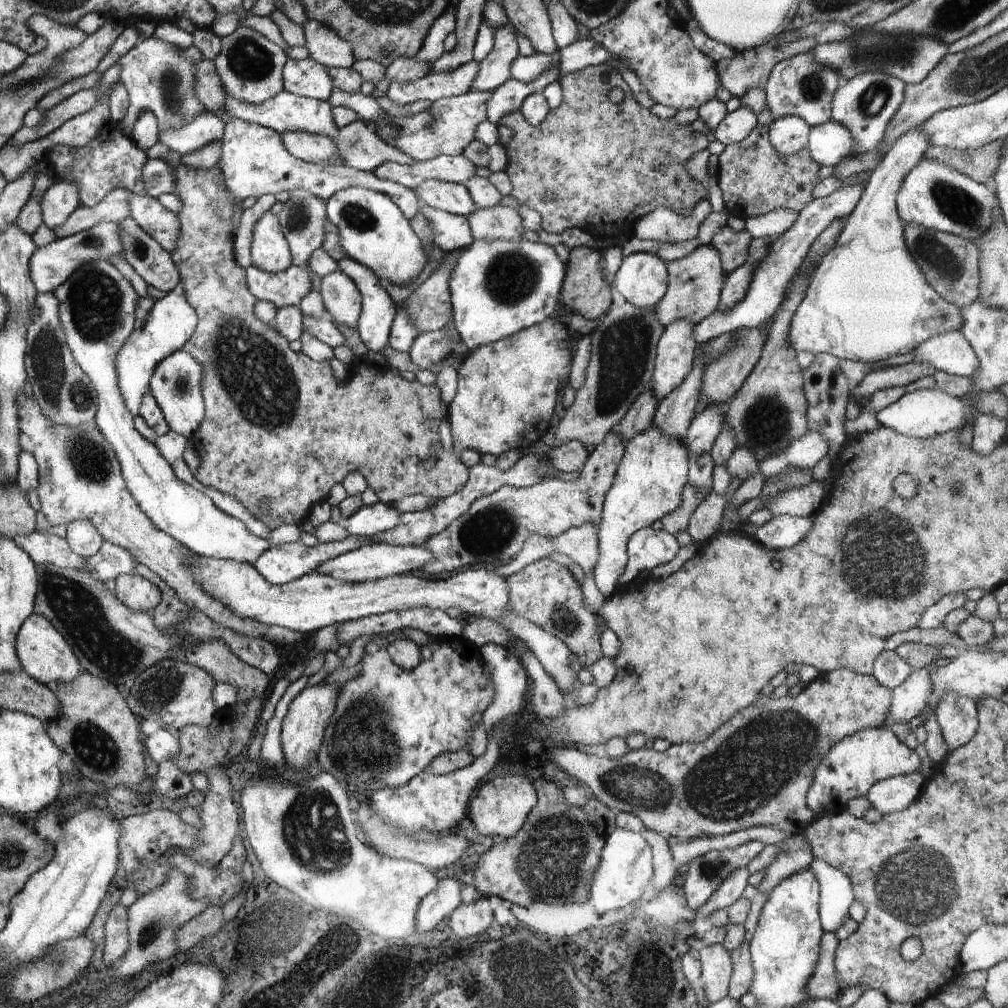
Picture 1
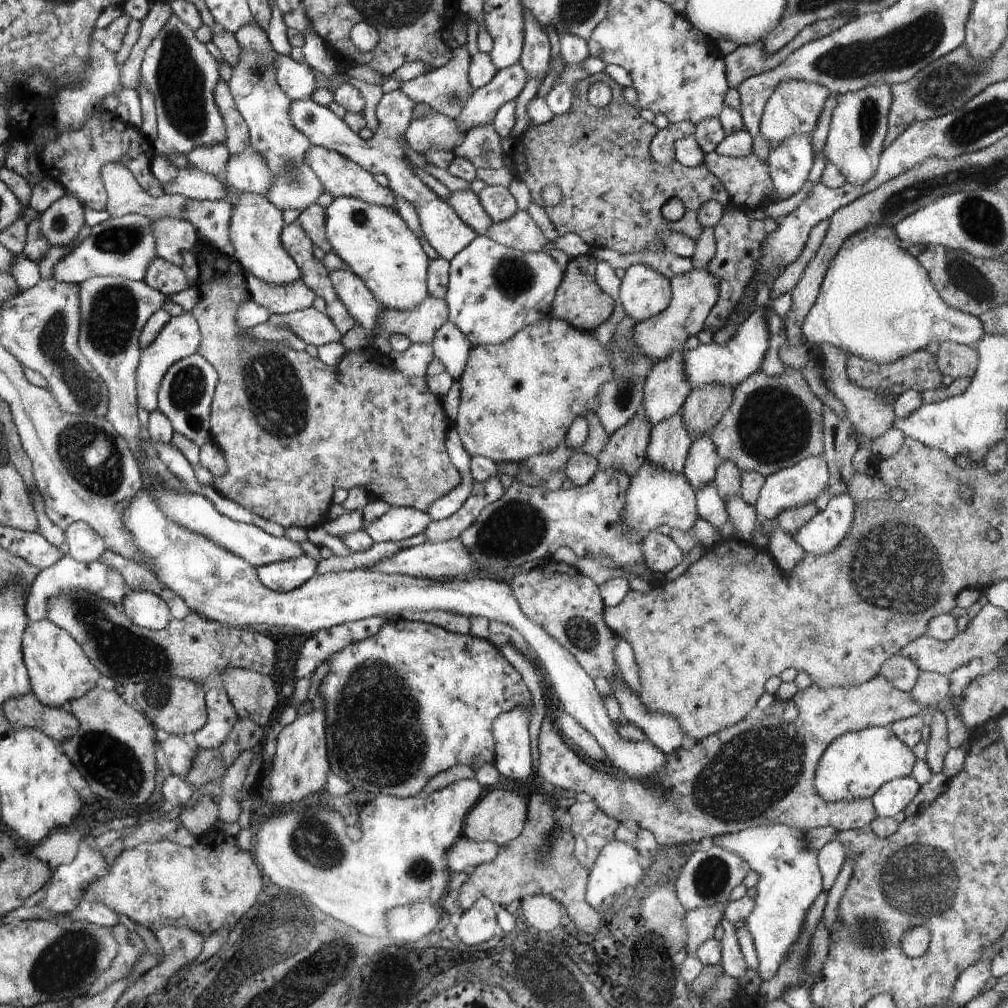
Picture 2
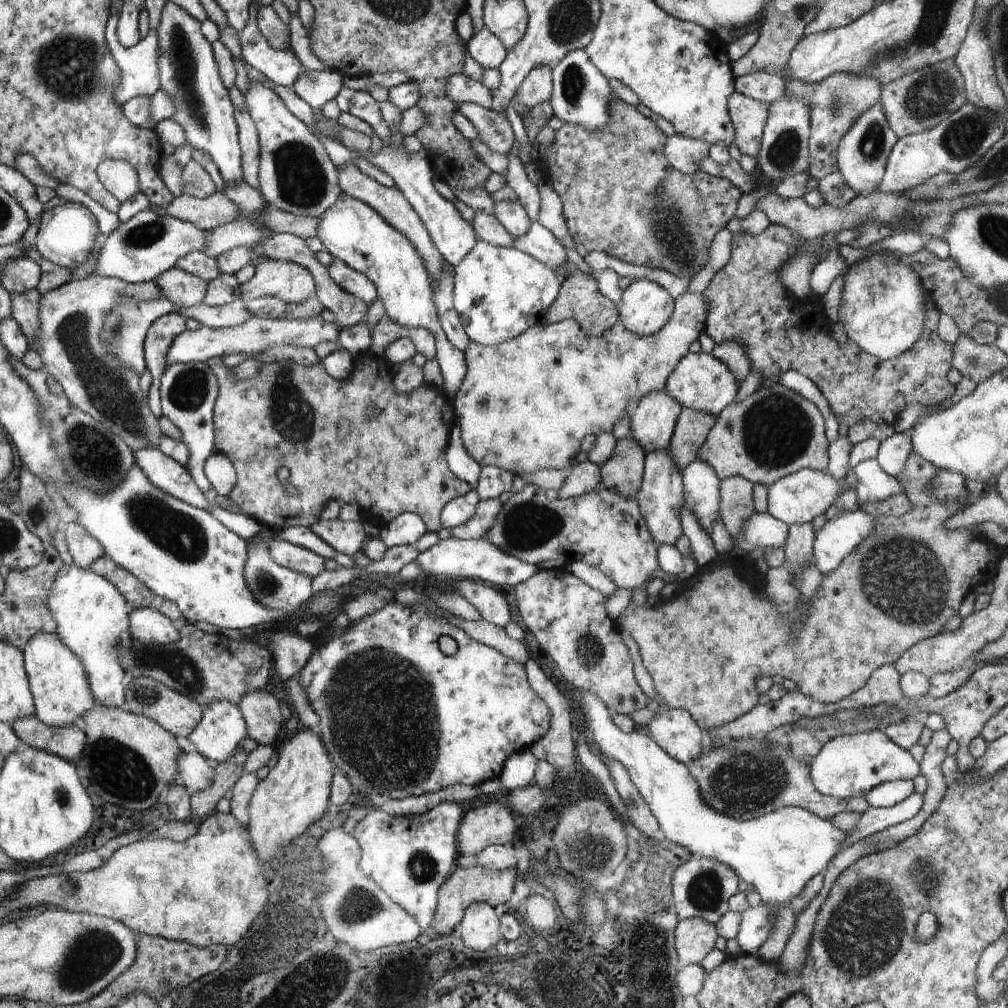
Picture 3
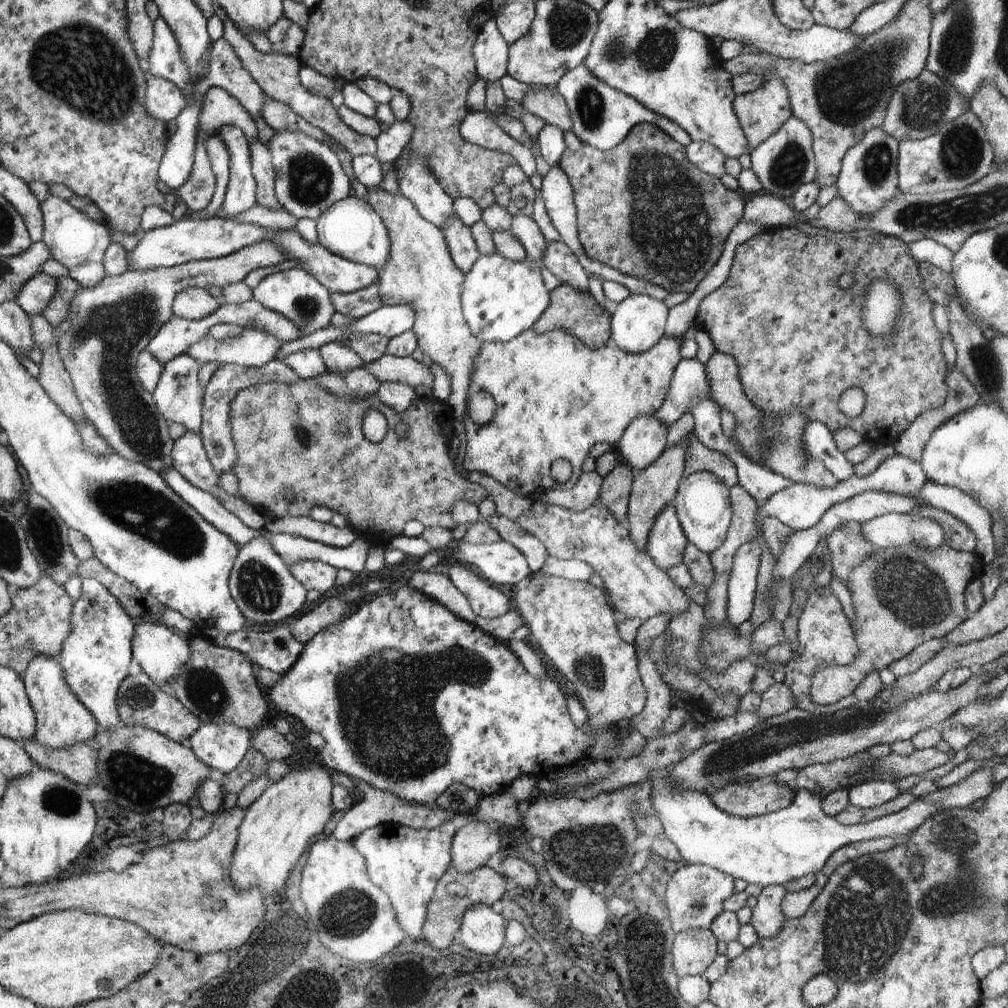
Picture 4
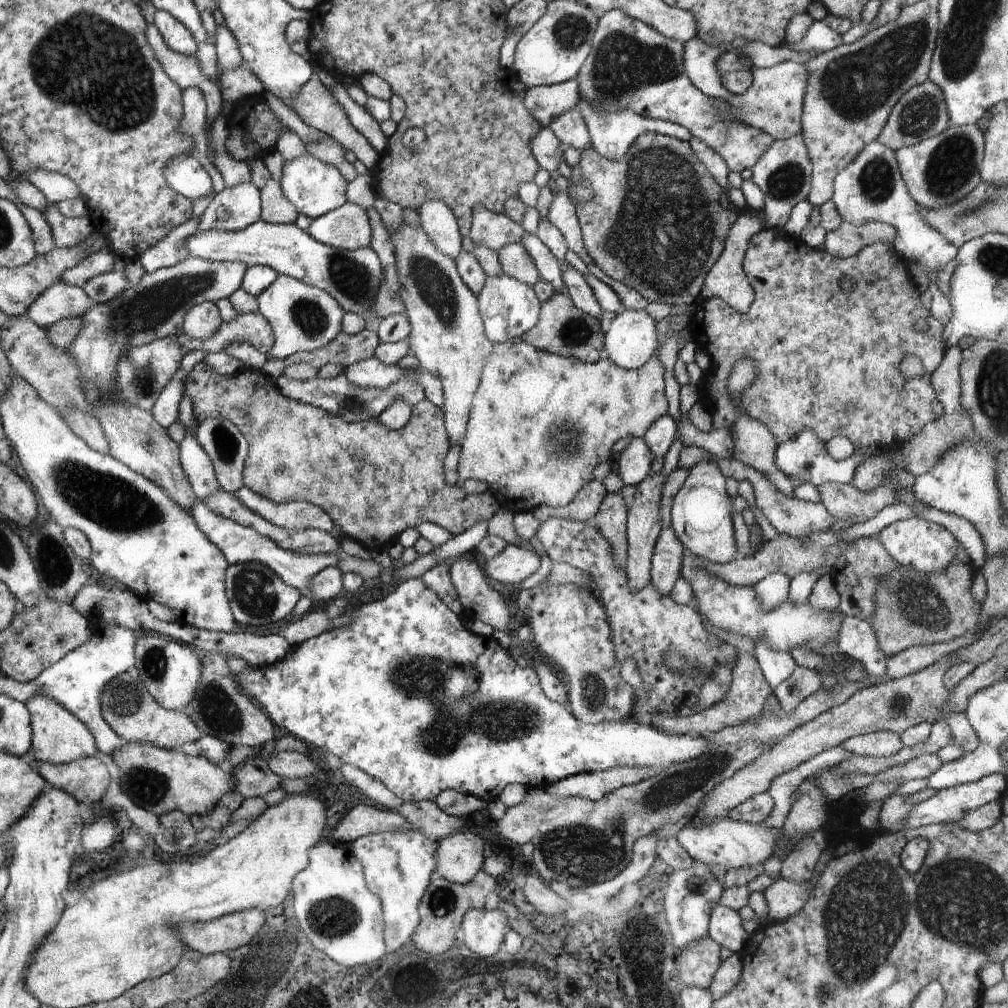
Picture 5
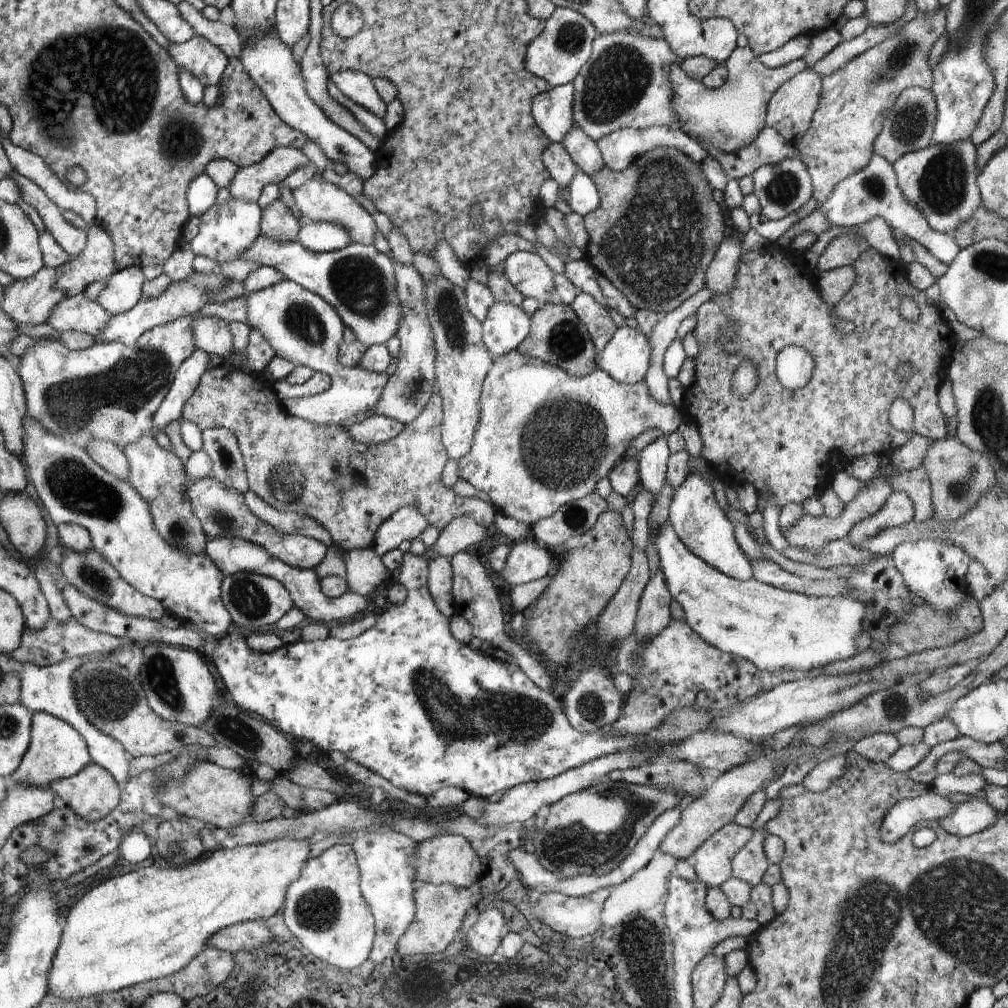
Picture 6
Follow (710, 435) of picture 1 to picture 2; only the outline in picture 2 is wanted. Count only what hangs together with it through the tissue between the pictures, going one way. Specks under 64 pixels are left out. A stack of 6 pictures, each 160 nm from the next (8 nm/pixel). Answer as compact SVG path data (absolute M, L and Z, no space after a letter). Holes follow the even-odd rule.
M709 434L691 442L683 475L695 493L715 480L718 463L719 456Z

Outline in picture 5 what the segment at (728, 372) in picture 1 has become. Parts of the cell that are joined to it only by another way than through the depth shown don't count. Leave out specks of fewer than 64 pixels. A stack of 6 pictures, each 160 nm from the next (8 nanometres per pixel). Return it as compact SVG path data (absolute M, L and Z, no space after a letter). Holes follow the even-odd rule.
M660 472L654 475L650 474L634 487L636 494L631 502L632 507L627 512L627 565L625 566L625 575L629 580L629 587L632 591L642 590L651 577L653 550L662 531L659 506L665 480L666 477L662 477Z

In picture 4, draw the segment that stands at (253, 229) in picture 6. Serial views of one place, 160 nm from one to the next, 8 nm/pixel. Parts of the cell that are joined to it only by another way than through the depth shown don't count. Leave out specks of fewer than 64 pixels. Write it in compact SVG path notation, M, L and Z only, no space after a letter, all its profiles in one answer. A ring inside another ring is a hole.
M234 125L216 130L230 152L230 174L221 213L230 219L250 210L257 204L256 181L251 169L249 142L244 132Z

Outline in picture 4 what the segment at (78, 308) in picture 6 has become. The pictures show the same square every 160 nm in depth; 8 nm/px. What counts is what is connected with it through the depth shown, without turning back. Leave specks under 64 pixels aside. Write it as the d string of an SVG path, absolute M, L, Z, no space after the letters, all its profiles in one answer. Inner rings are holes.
M40 272L24 283L15 301L29 317L41 315L50 304L56 289L57 279Z

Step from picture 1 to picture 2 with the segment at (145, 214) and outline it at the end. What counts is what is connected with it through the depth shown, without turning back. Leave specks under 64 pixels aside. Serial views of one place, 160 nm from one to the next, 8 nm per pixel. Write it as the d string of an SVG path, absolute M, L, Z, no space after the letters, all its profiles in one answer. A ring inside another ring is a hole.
M170 217L152 220L152 228L157 236L157 253L164 260L182 268L184 252L193 251L200 238L195 226L188 220Z

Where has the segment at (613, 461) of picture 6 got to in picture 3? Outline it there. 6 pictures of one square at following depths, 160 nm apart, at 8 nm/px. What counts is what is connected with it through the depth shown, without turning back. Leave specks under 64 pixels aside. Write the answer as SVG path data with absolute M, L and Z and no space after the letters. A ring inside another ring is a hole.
M686 291L675 300L675 307L670 320L656 334L647 337L629 333L621 327L610 329L601 337L589 337L574 319L566 319L559 323L538 323L519 334L516 338L499 345L482 346L470 341L468 348L463 352L467 371L460 390L452 402L456 421L461 428L461 439L466 452L481 467L498 467L515 474L515 476L533 475L546 469L557 471L566 469L573 458L582 450L580 442L582 442L582 438L586 434L611 433L616 422L623 420L627 416L626 407L632 400L640 400L652 391L662 391L665 388L668 377L675 371L676 365L690 352L690 344L698 340L700 334L704 332L708 309L710 309L710 304L703 293L696 294Z

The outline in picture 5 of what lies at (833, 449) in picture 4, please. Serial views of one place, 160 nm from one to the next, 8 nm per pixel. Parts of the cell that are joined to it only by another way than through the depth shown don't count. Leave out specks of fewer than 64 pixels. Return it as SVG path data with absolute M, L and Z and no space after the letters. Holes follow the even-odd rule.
M802 430L793 439L777 446L774 453L775 465L787 477L794 477L815 487L826 483L849 485L857 466L863 461L862 450L856 452L846 460L834 460L826 450L826 445L816 436L813 430Z

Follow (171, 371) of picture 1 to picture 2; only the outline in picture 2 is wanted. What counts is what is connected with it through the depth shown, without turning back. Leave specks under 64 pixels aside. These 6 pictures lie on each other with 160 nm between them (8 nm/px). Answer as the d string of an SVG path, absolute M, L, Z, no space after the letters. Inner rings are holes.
M198 353L175 362L160 383L158 410L170 421L175 432L203 447L211 440L209 418L219 376L214 367Z

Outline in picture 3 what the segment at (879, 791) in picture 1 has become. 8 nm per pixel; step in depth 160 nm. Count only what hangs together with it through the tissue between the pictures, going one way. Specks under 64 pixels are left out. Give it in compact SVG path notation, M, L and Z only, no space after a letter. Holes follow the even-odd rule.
M912 780L886 781L872 787L863 797L870 807L888 808L914 793Z

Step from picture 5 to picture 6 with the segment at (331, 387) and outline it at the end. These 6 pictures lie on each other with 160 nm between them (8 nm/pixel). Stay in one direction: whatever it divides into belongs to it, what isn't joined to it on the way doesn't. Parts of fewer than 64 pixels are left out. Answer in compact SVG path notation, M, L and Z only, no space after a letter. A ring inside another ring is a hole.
M376 228L374 234L374 248L386 258L390 258L394 266L394 278L396 280L396 292L398 304L400 304L400 327L398 336L400 338L400 355L398 358L398 368L393 376L389 376L387 384L372 410L372 415L383 415L394 418L402 424L410 424L412 420L418 418L426 404L431 400L436 391L436 370L434 362L436 359L436 350L431 333L431 327L428 322L426 308L424 306L424 284L423 278L413 266L404 266L392 258L388 240Z

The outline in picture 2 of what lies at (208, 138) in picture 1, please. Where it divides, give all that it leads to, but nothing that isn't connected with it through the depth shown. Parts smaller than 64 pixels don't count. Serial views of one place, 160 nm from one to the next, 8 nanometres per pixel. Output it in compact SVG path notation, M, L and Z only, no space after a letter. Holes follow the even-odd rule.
M224 143L213 147L195 148L186 154L192 166L215 176L223 185L227 184L226 163L230 157L231 154Z

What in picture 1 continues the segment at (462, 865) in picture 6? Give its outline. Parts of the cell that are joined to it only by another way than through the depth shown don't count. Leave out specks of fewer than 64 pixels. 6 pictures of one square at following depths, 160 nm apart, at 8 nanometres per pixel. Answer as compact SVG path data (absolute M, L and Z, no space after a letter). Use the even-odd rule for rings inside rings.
M500 774L485 780L478 786L476 794L469 800L467 816L470 817L481 835L487 837L502 836L502 838L509 839L520 832L536 803L537 794L528 777Z

